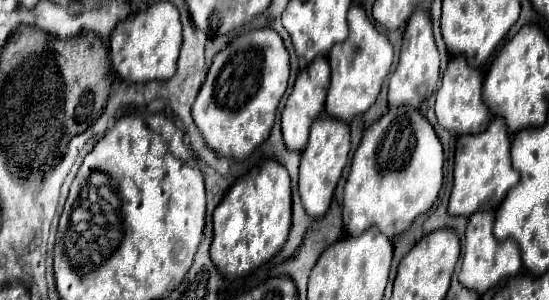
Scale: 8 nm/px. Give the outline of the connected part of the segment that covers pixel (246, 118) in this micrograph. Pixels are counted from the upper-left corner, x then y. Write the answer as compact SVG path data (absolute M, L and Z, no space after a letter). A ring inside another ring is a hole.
M266 27L238 35L214 57L208 77L192 105L192 117L204 143L220 157L248 159L272 131L276 109L288 87L288 75L288 51L274 29Z

